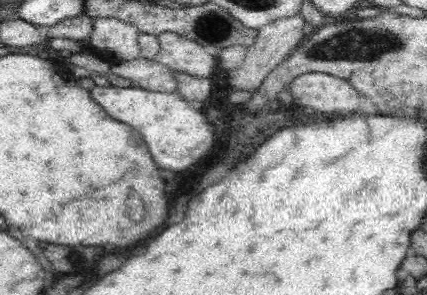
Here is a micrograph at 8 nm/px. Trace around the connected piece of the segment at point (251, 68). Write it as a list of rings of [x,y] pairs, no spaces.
[[[300,14],[292,18],[282,18],[268,24],[268,26],[264,26],[258,31],[254,44],[247,48],[247,54],[242,66],[227,71],[230,88],[234,92],[250,91],[250,93],[254,94],[264,82],[264,79],[287,57],[291,56],[292,51],[306,37],[307,31],[306,23]]]

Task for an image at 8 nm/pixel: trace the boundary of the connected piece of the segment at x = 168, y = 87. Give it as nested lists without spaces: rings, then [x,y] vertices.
[[[142,57],[110,65],[109,70],[116,76],[128,79],[134,88],[170,94],[178,92],[173,70],[155,62],[154,59]]]

